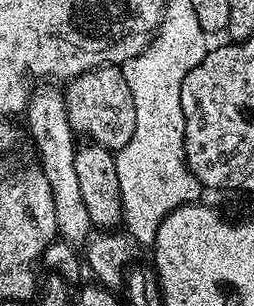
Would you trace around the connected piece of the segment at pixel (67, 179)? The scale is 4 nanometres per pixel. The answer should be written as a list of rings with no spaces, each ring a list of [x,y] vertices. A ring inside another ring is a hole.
[[[42,84],[42,86],[33,91],[30,96],[30,103],[24,111],[24,119],[26,118],[26,126],[30,129],[30,134],[34,137],[34,146],[38,149],[38,156],[42,160],[40,169],[46,175],[50,191],[52,192],[52,200],[56,208],[56,224],[58,225],[57,237],[63,242],[70,243],[71,246],[78,248],[83,245],[92,233],[90,225],[90,217],[88,216],[88,207],[84,205],[84,196],[80,196],[80,183],[76,176],[76,160],[74,159],[74,151],[76,149],[76,135],[74,129],[70,126],[70,117],[66,111],[66,96],[61,89],[50,86],[54,84]]]

